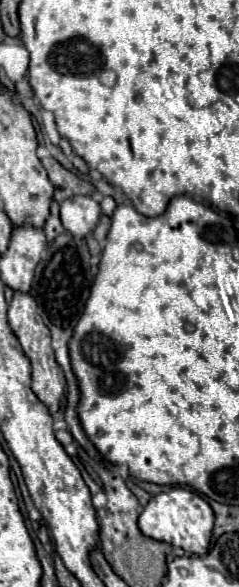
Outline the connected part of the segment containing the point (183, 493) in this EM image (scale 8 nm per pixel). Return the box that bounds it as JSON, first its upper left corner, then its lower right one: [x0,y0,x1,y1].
[138,487,214,555]

